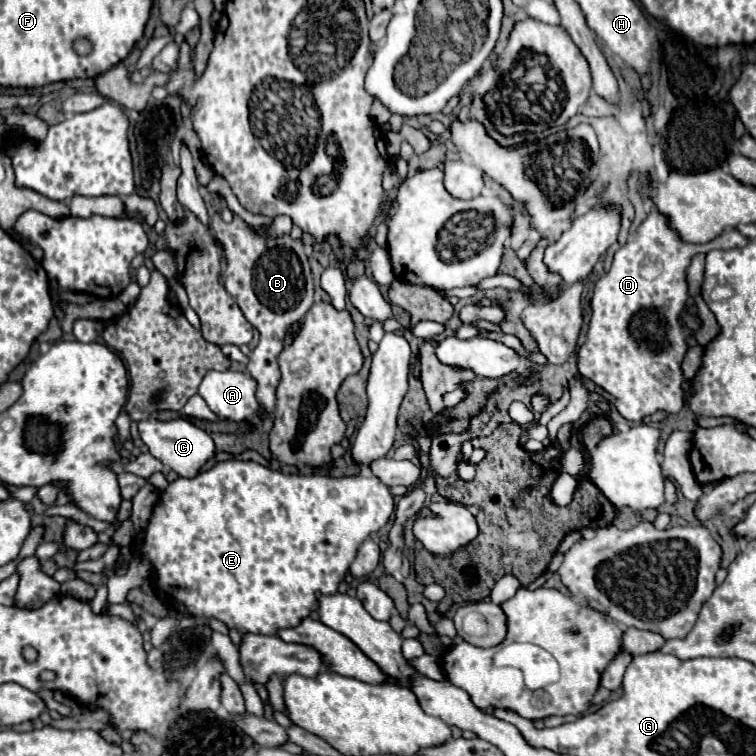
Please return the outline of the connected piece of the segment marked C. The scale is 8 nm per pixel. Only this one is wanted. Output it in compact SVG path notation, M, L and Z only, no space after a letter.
M146 419L138 423L138 431L140 431L140 439L148 445L150 453L160 459L160 463L164 467L170 467L172 471L176 471L180 477L196 477L198 469L214 455L216 447L212 437L198 429L196 425L192 425L186 419L176 419L176 421L158 421L158 419Z

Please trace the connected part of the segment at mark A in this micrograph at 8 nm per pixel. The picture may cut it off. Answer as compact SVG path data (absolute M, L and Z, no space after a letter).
M208 371L198 393L222 419L244 421L260 411L256 387L256 379L252 379L248 373Z

